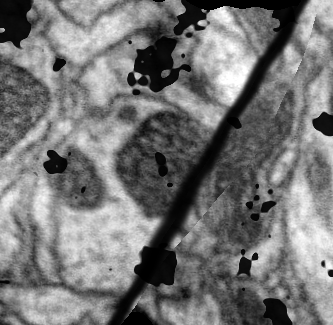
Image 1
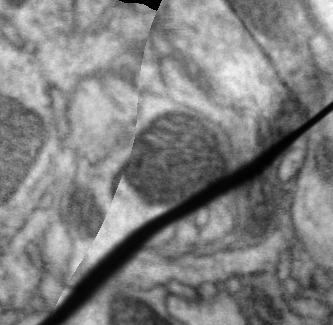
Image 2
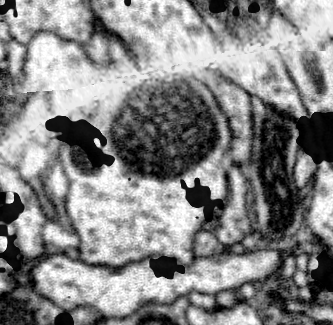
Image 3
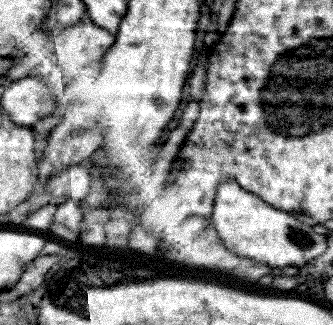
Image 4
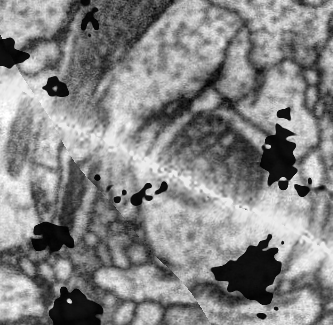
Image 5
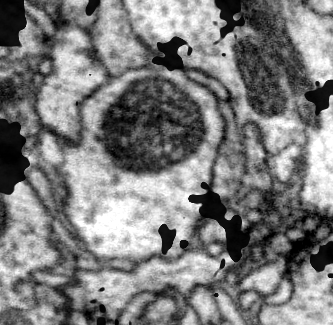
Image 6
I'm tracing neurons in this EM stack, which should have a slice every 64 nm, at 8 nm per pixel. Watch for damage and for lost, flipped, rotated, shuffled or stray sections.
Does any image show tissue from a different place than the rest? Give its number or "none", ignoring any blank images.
4

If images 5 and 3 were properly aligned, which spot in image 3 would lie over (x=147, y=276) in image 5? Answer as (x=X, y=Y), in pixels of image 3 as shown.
(x=206, y=265)

